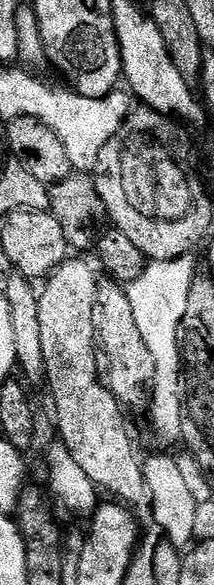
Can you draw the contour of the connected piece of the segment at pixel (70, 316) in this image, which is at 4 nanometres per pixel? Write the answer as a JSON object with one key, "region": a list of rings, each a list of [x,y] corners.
{"region":[[[74,258],[64,260],[46,277],[44,288],[38,293],[45,384],[51,387],[51,396],[55,399],[57,436],[67,447],[69,459],[83,469],[97,489],[112,492],[115,495],[112,497],[128,502],[144,495],[143,470],[123,421],[124,409],[115,396],[101,386],[95,369],[93,298],[96,283],[94,270],[85,261]]]}

